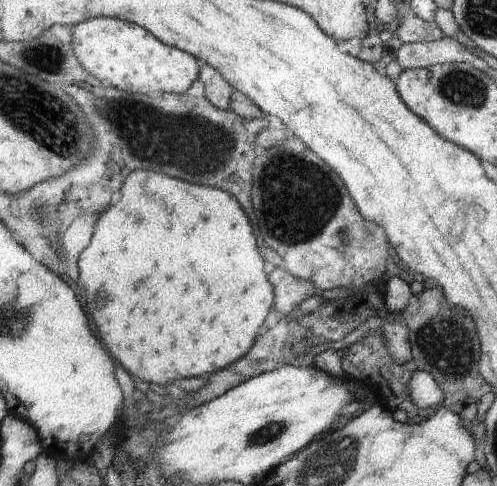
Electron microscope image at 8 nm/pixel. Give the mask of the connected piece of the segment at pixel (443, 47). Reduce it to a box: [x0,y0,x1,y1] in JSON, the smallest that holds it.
[393,36,477,70]

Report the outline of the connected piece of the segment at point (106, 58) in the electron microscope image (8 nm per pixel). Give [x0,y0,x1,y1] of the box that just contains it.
[72,18,199,94]

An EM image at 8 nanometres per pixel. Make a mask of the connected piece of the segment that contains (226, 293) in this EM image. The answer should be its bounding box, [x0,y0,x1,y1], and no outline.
[78,170,273,384]

